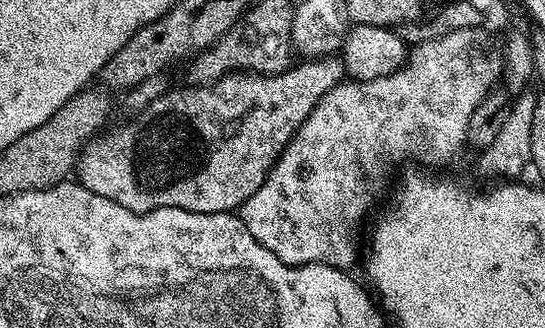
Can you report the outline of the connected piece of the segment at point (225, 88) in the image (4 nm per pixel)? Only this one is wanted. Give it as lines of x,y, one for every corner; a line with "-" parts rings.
336,53
300,64
281,74
234,72
206,86
185,84
182,90
170,89
169,93
159,96
150,106
125,120
129,122
114,130
106,129
88,142
77,160
76,181
136,214
146,214
160,206
178,206
187,212
204,214
236,211
251,195
259,192
269,169
277,163
278,154
285,151
286,144
303,120
311,116
319,100
323,100
331,88
346,81
345,60

